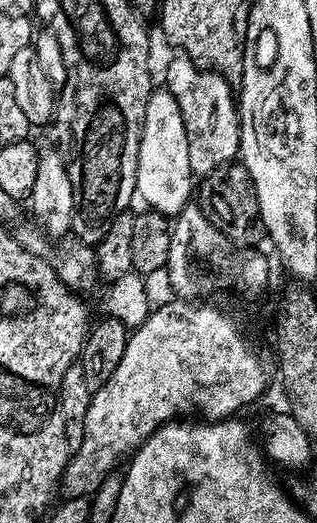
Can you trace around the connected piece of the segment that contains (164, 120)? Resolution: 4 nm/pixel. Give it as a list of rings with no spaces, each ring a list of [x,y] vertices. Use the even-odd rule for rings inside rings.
[[[161,86],[149,95],[143,118],[143,130],[137,159],[136,195],[146,200],[154,212],[173,218],[190,203],[195,192],[195,177],[191,170],[191,158],[187,158],[187,130],[183,126],[183,114],[179,114],[179,102]]]

